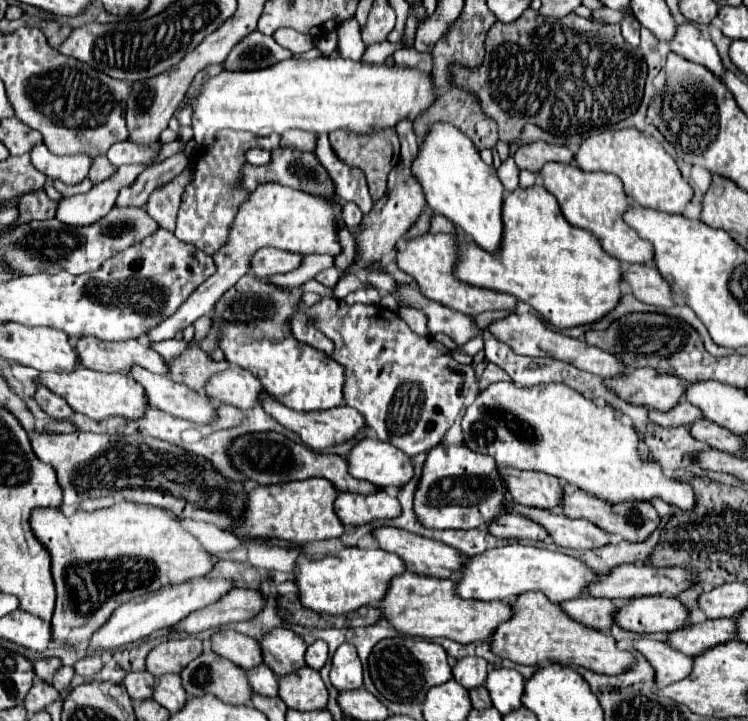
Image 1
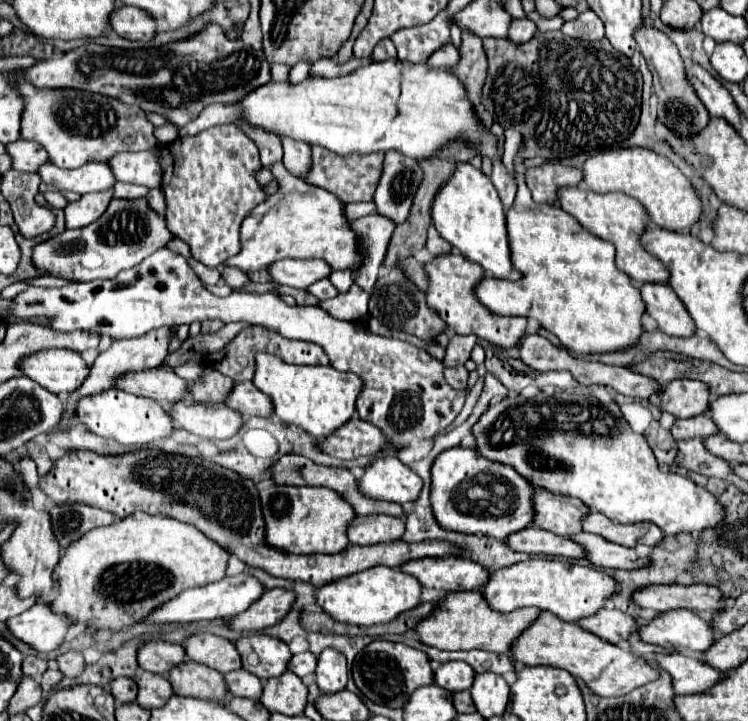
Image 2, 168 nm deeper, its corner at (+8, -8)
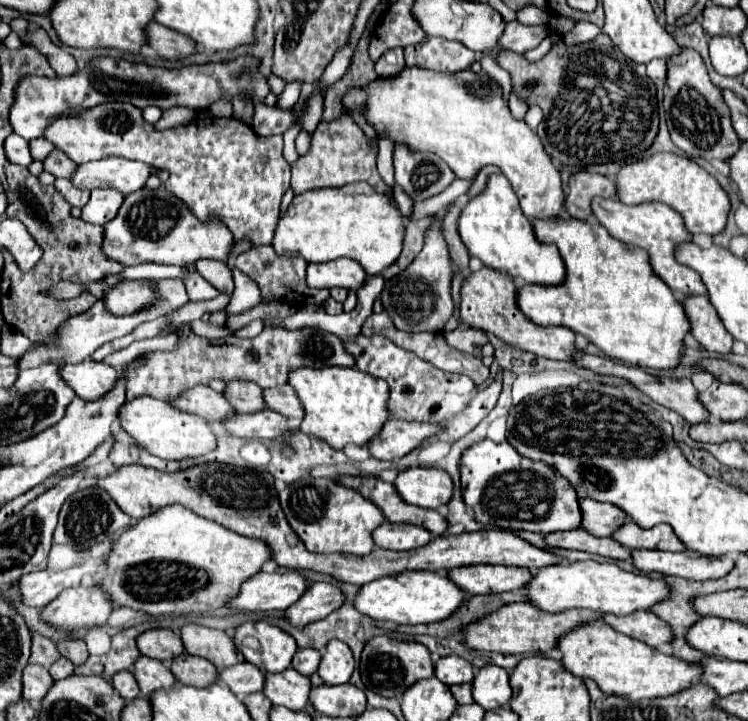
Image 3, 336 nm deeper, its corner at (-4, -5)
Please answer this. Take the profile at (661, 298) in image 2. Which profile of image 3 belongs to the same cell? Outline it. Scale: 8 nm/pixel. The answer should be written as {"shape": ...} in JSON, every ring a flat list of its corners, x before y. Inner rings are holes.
{"shape":[[690,295,682,301,682,307,690,319,692,337,706,349,716,353,730,353,732,335,724,329,714,307,706,295]]}

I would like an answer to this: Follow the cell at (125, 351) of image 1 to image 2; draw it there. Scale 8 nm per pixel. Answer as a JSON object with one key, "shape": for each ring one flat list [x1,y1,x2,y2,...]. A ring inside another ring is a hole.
{"shape":[[146,370,144,374,128,374,118,380,118,388,136,396,152,398,156,402,174,404,188,392,188,384,178,378,172,370]]}

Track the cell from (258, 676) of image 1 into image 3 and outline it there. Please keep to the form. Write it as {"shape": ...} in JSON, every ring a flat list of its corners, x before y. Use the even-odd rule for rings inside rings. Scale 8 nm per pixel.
{"shape":[[240,663,226,669,220,669,220,681,230,687,232,693,256,693,264,689,264,673,252,663]]}

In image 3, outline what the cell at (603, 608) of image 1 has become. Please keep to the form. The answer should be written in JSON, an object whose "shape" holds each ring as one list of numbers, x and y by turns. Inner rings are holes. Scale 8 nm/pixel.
{"shape":[[636,611,636,613,626,615,626,617,604,615,602,619,618,633,624,633,632,639,638,639,650,647,658,647,662,643,672,641,670,627,662,619,658,619,652,611]]}

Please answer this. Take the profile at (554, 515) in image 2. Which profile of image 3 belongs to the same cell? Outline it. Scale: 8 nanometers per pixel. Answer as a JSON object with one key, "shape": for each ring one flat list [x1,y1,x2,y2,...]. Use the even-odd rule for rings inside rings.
{"shape":[[580,499,580,513,580,527,600,537,610,537,626,521,624,511,620,511,616,505,600,503,594,499]]}

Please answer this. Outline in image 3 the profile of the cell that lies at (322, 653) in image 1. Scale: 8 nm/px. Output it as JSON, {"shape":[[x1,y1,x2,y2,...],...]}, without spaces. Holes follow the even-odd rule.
{"shape":[[312,647,308,649,298,649,294,659,292,659,292,667,302,673,302,675,312,675,318,671,318,665,320,665,320,653]]}

